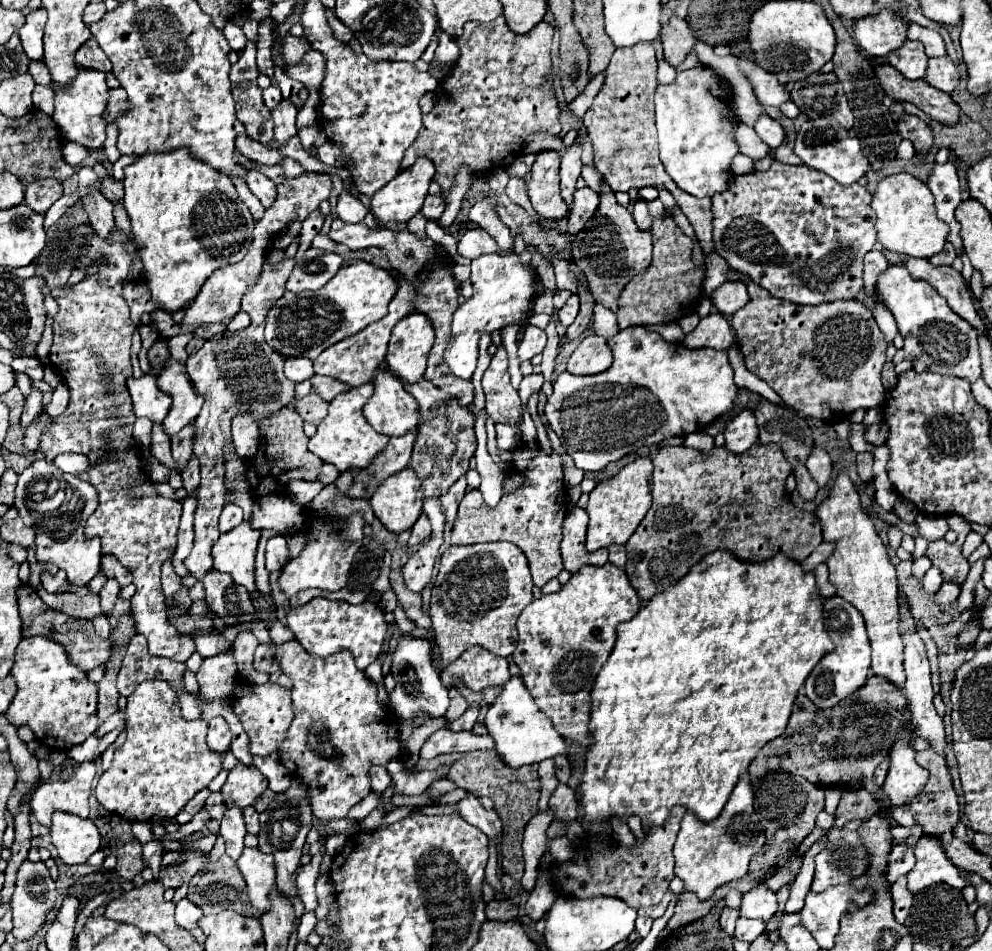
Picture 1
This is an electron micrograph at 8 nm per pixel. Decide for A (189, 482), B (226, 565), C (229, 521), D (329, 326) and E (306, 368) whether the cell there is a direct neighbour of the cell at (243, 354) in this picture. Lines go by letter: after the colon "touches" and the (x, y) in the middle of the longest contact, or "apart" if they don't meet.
A: touches (199, 471)
B: touches (211, 551)
C: touches (218, 519)
D: touches (264, 327)
E: touches (284, 373)

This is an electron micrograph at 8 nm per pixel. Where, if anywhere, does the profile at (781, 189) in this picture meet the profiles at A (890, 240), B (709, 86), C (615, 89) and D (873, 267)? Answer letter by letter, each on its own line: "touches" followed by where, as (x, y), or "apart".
A: touches (875, 218)
B: touches (724, 189)
C: touches (711, 224)
D: touches (863, 267)

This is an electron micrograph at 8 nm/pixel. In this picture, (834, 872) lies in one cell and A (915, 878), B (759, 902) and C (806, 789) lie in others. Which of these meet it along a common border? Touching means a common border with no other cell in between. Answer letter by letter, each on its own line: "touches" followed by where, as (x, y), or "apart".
A: apart
B: apart
C: touches (816, 816)

